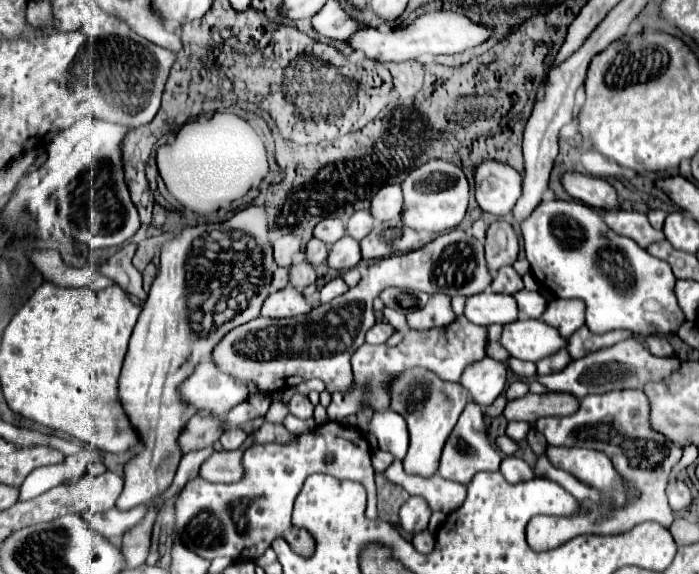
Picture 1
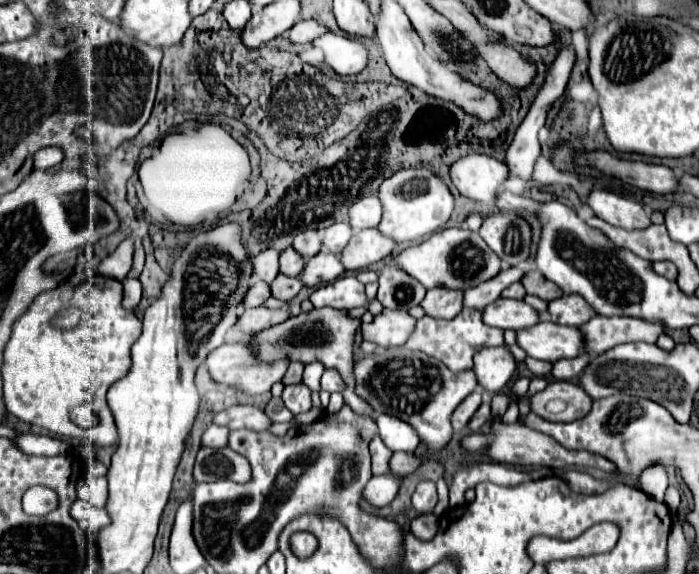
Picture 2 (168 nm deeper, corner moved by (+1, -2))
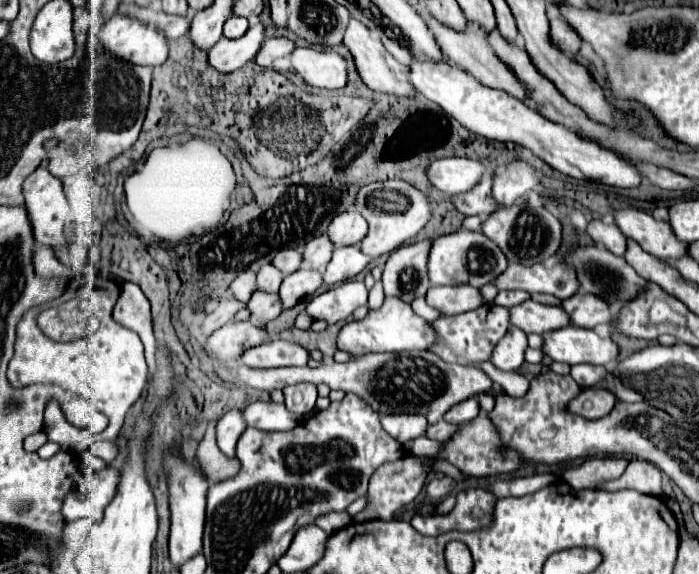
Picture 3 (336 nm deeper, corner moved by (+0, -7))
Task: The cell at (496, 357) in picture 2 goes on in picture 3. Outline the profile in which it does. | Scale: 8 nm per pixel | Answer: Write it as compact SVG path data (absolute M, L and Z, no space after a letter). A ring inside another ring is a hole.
M510 324L506 336L496 344L490 360L500 370L518 370L520 364L524 362L526 348L528 348L526 332L520 328L512 328L512 324Z

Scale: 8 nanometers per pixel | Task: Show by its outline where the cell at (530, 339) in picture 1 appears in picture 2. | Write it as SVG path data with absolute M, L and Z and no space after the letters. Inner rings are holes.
M539 321L533 327L517 331L517 345L535 359L557 361L575 357L583 351L583 337L577 327L563 327L553 321Z

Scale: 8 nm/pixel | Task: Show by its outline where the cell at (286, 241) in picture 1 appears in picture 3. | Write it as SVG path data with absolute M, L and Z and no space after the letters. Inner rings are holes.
M242 272L230 284L230 292L238 302L248 302L250 296L256 292L256 272Z

